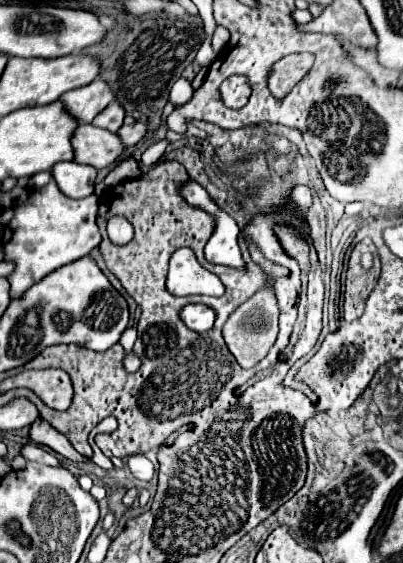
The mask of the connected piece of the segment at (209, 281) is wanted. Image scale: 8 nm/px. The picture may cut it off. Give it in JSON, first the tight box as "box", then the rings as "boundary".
{"box":[167,249,225,295],"boundary":[[[179,249],[169,261],[167,291],[171,295],[222,295],[225,287],[215,274],[197,263],[191,249]]]}

